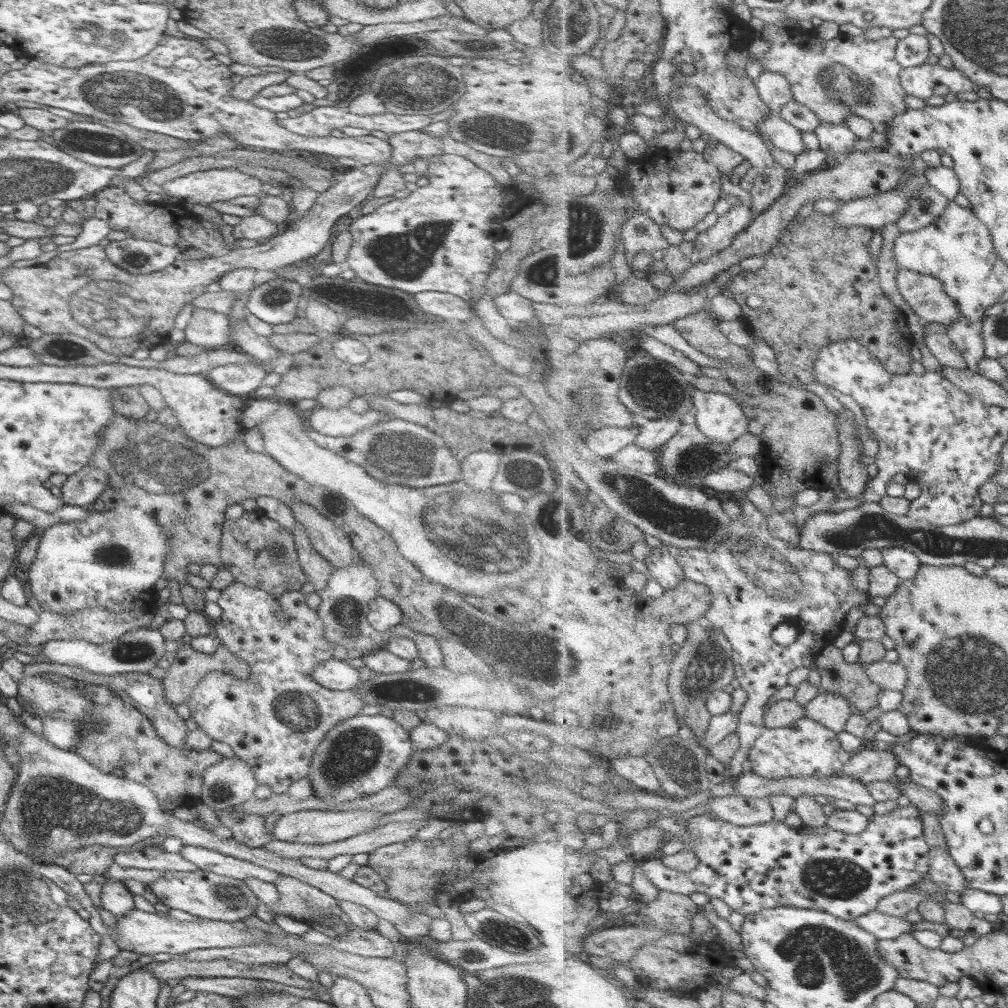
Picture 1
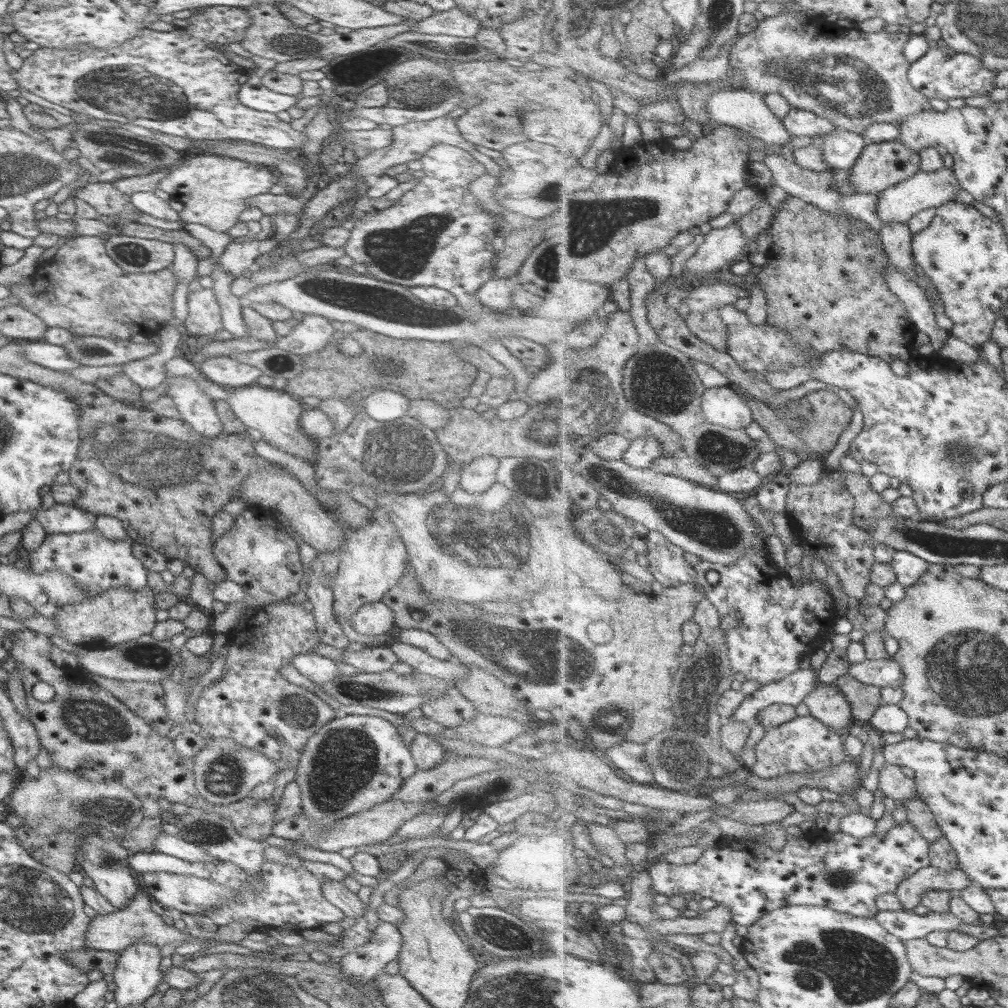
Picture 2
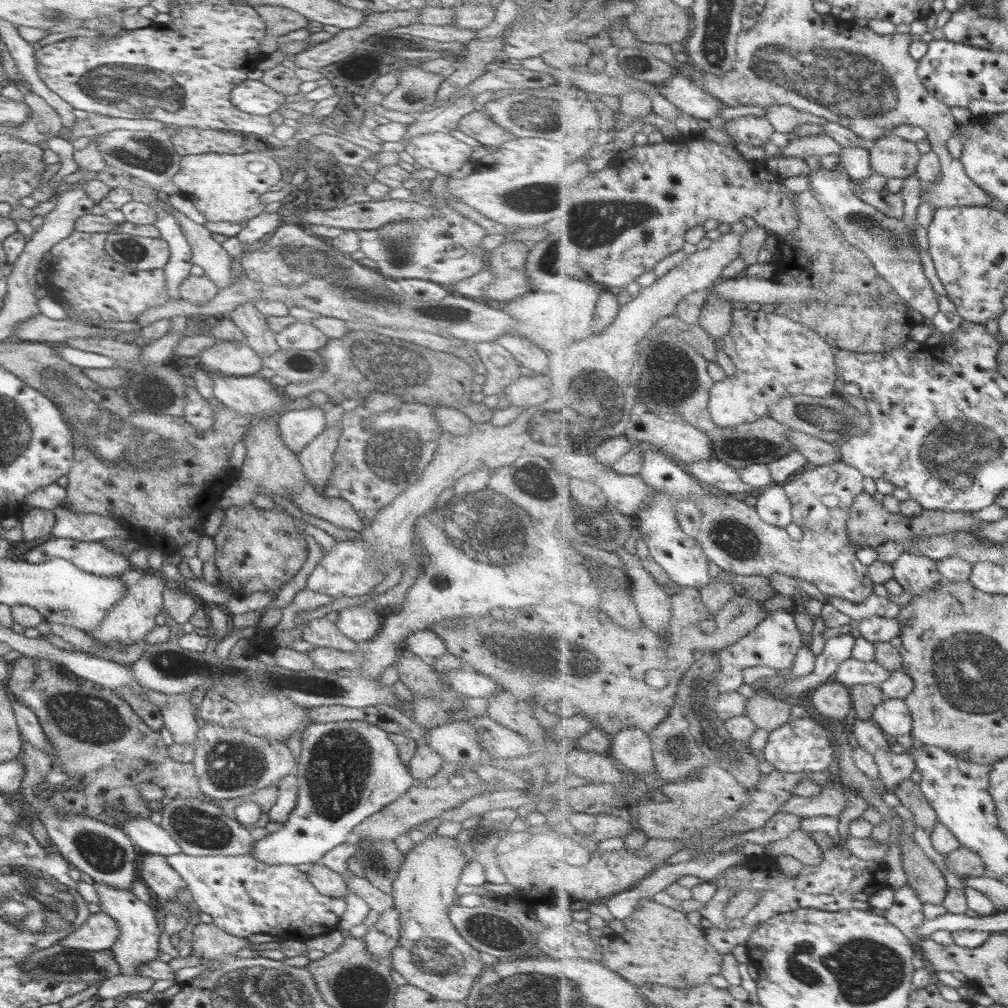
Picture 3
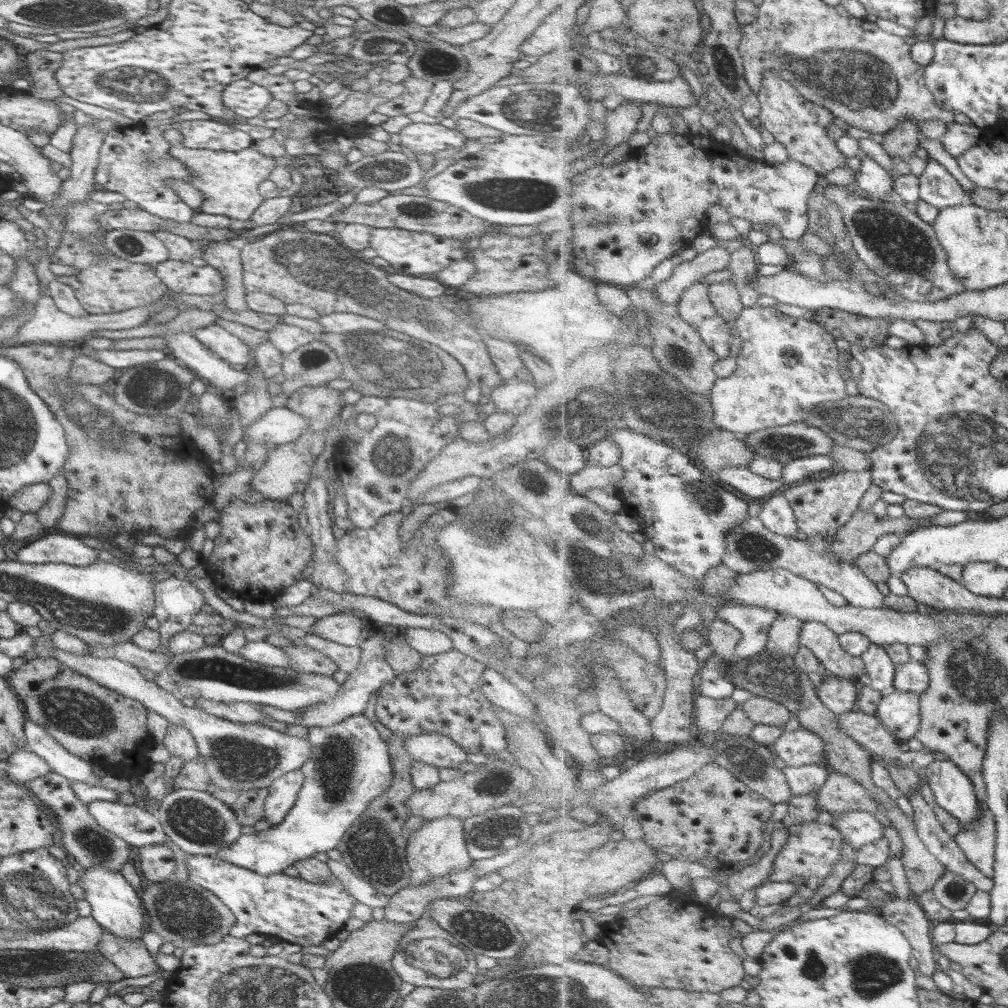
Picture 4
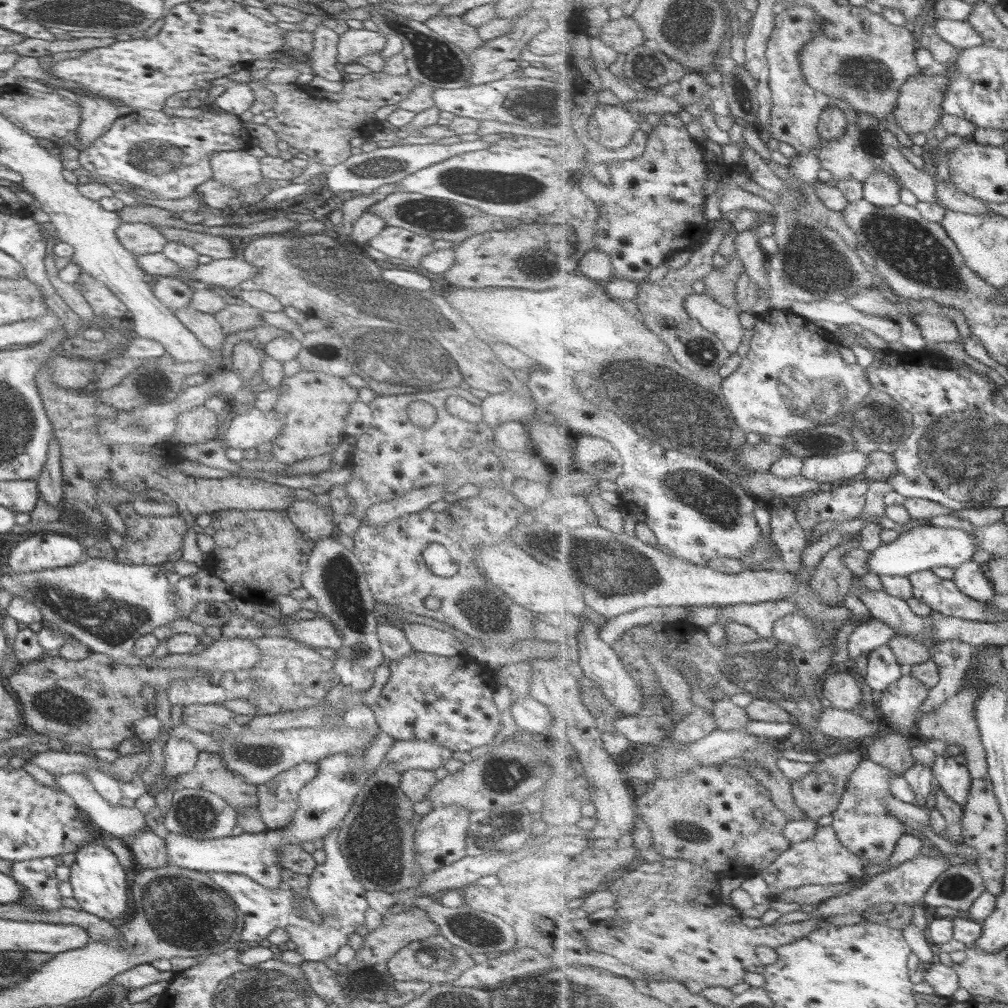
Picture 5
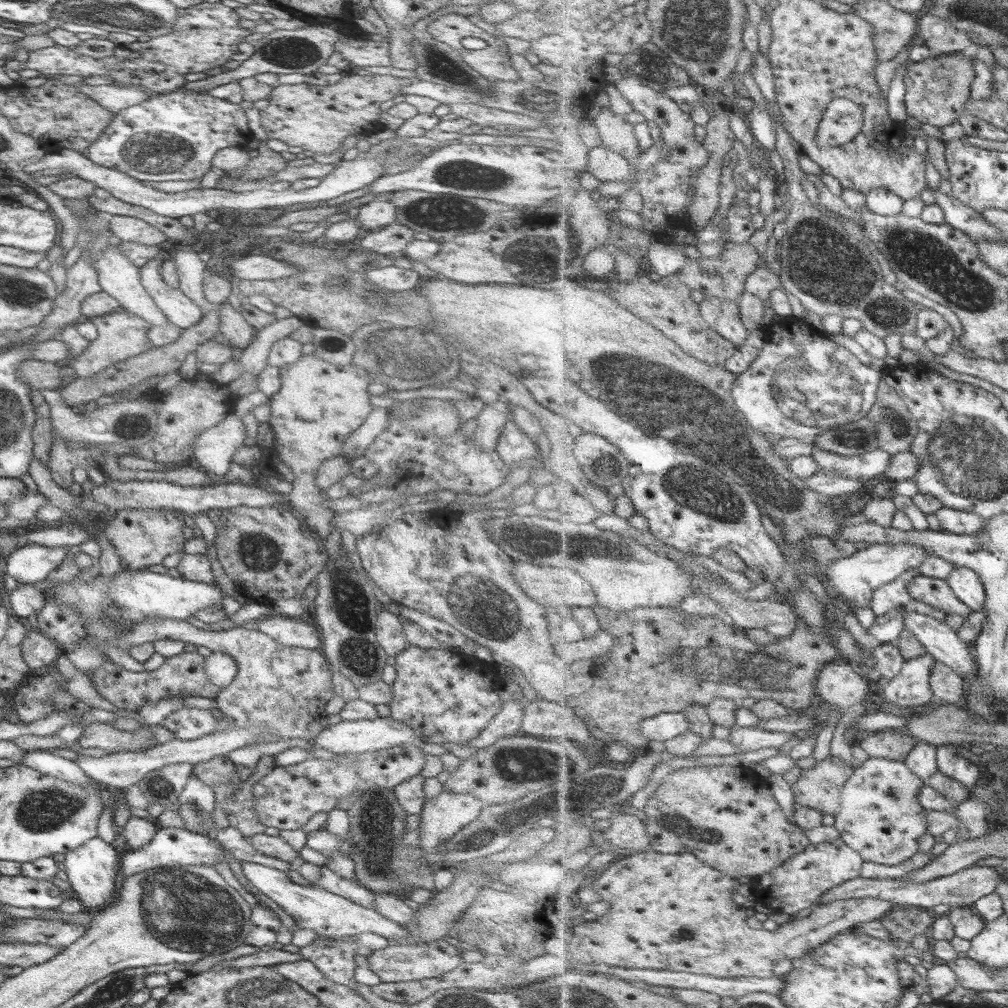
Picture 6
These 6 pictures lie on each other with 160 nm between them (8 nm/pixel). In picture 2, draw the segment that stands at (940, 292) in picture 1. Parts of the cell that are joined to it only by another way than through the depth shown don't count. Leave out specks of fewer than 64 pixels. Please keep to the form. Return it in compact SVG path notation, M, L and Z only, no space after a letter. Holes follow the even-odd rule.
M897 221L885 223L878 234L881 235L883 244L886 245L886 254L893 265L919 284L917 277L915 277L915 271L913 271L915 270L915 260L911 242L914 234L906 223Z

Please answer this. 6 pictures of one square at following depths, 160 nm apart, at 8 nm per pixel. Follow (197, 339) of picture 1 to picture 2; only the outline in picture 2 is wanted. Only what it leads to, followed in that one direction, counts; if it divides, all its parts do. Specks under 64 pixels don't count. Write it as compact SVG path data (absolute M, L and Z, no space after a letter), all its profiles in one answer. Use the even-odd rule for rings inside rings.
M199 287L199 290L189 293L186 305L188 313L183 324L186 336L198 336L201 340L206 340L221 330L220 308L212 289Z

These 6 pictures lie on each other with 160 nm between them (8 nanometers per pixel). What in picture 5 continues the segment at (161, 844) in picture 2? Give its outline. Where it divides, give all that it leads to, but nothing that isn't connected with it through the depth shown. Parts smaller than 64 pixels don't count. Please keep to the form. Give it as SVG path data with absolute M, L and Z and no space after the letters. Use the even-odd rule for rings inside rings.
M83 773L54 774L56 788L62 790L73 799L75 806L85 814L92 828L97 832L107 832L113 837L126 842L133 834L147 830L144 815L135 807L123 807L121 805L111 806L96 793L93 785Z

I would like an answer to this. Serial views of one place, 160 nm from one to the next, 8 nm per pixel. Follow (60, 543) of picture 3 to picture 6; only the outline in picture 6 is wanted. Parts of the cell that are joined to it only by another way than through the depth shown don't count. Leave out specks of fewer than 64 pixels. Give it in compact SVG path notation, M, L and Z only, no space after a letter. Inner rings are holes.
M29 543L17 547L6 557L5 573L18 584L40 585L46 581L49 572L61 564L65 554L65 547L45 547Z

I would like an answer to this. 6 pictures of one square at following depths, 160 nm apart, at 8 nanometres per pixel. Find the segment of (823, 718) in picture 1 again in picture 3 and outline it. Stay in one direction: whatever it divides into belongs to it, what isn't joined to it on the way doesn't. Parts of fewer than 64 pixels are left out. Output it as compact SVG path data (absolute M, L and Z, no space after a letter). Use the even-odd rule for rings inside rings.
M834 679L821 684L809 700L822 715L830 719L846 722L853 717L850 687Z

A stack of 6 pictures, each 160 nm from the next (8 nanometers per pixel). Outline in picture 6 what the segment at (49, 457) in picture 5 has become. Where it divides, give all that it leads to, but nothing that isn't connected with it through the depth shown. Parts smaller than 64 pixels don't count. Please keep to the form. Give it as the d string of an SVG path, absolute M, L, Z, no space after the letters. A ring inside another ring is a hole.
M28 390L29 400L33 406L34 423L32 426L31 440L33 443L32 456L46 468L46 460L52 443L51 421L48 404L39 390Z

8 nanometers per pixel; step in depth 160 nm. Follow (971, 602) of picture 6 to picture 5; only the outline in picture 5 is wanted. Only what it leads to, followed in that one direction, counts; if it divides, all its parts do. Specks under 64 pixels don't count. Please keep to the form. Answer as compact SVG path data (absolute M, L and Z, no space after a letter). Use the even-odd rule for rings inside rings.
M974 561L967 562L956 569L954 582L961 591L981 603L992 601L993 598L997 596L996 584L993 583L993 580L989 579L989 576L985 575L985 568L981 567L981 564Z

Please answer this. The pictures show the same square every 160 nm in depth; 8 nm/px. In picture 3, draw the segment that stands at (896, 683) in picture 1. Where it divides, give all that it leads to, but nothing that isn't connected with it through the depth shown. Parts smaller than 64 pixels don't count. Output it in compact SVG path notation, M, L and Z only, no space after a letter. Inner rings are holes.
M851 658L848 663L839 665L833 679L847 686L857 684L879 686L883 684L885 680L889 680L891 676L893 676L893 671L889 671L888 668L885 668L876 660L863 662L856 658Z

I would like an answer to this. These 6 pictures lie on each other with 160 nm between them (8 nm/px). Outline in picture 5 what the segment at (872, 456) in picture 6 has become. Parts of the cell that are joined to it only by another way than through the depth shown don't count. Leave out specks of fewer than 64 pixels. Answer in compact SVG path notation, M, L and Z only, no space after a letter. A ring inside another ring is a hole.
M857 449L853 452L837 453L834 455L813 456L804 458L804 467L802 475L815 479L828 485L841 484L842 482L853 481L859 474L866 474L866 468L869 466L869 457Z

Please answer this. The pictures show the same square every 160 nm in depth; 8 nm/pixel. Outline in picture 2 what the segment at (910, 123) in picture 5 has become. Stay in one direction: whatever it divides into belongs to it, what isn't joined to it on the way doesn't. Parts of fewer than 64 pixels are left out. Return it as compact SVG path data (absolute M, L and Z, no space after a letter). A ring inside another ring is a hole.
M899 141L868 142L868 146L865 147L854 167L848 171L851 175L850 181L854 187L851 189L857 194L873 194L878 196L880 193L887 191L888 188L904 180L921 176L922 168L920 164L920 153L911 150L907 146L903 146Z

